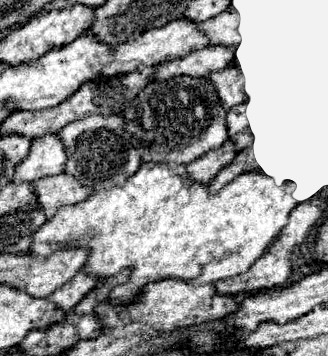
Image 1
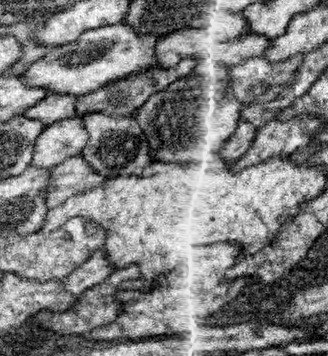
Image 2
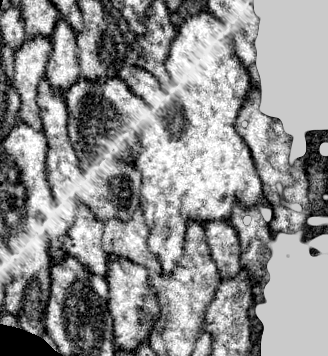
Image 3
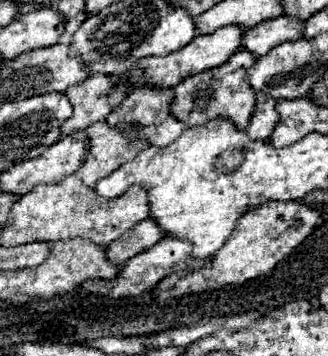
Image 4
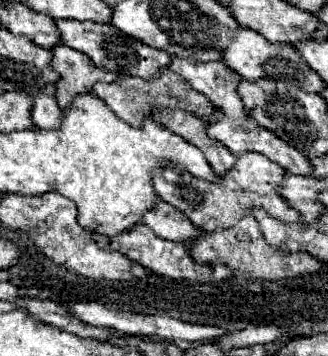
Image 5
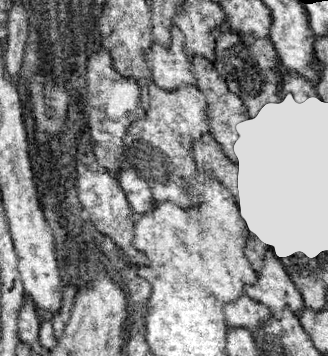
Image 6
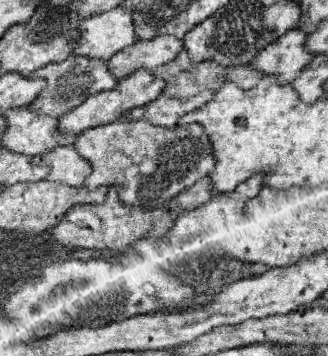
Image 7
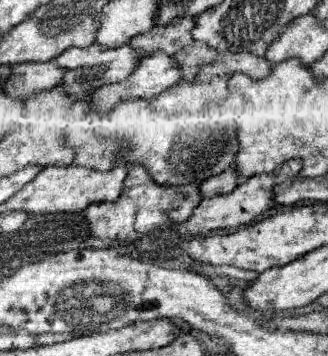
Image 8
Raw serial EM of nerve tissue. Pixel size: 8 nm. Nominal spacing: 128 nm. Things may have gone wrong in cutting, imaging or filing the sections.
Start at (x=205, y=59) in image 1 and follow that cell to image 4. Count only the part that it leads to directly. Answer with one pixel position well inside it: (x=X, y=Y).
(x=260, y=39)

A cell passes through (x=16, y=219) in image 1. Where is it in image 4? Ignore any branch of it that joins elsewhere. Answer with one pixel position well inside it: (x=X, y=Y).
(x=68, y=156)

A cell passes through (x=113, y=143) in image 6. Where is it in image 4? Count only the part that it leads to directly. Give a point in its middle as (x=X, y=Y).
(x=71, y=262)

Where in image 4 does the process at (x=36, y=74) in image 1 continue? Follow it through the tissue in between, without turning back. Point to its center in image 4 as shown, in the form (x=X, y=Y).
(x=142, y=25)

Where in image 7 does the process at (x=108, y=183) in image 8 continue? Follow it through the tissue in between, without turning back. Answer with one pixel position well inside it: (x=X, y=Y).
(x=34, y=206)

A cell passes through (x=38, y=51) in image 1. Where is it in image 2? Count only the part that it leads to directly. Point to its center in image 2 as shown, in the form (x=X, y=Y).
(x=108, y=8)

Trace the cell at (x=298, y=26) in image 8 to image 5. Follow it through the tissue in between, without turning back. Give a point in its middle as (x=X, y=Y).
(x=76, y=73)

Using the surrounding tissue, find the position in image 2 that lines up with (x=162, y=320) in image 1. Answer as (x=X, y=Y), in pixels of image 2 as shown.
(x=149, y=325)

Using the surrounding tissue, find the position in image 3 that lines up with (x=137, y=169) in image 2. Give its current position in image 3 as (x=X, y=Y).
(x=145, y=195)

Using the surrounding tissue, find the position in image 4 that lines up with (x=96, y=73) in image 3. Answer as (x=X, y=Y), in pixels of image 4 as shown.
(x=246, y=82)

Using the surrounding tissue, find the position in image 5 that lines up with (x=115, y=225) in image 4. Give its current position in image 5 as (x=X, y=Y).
(x=213, y=224)

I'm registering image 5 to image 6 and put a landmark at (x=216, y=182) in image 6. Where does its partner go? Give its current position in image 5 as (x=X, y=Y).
(x=161, y=126)

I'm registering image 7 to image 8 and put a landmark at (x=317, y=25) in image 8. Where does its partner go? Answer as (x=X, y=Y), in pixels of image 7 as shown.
(x=316, y=27)

